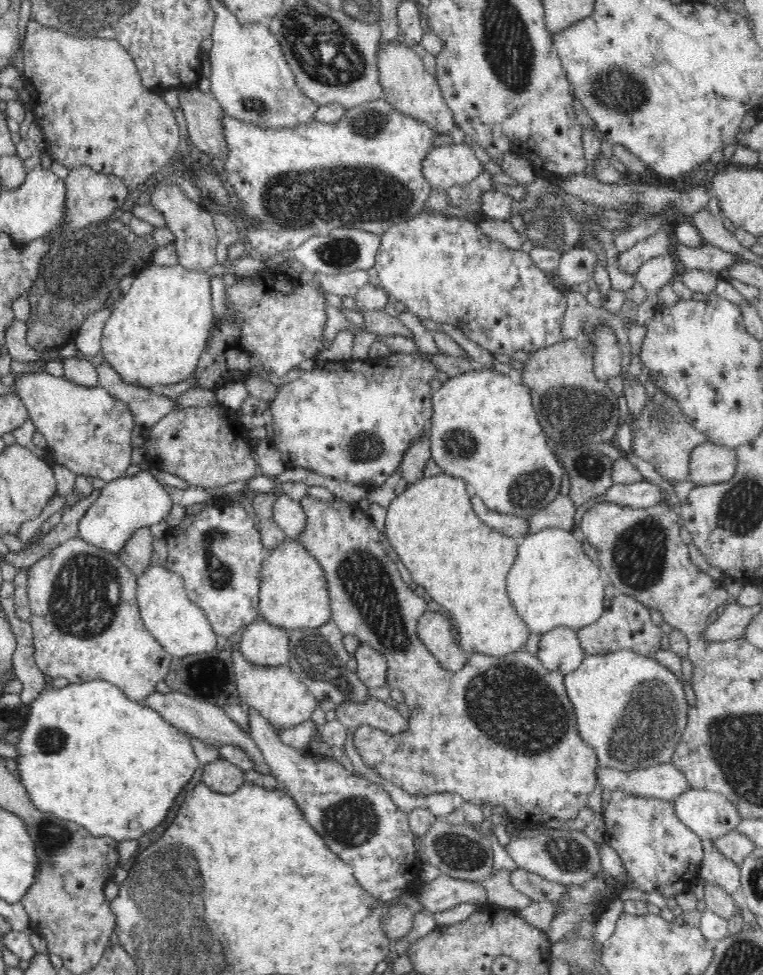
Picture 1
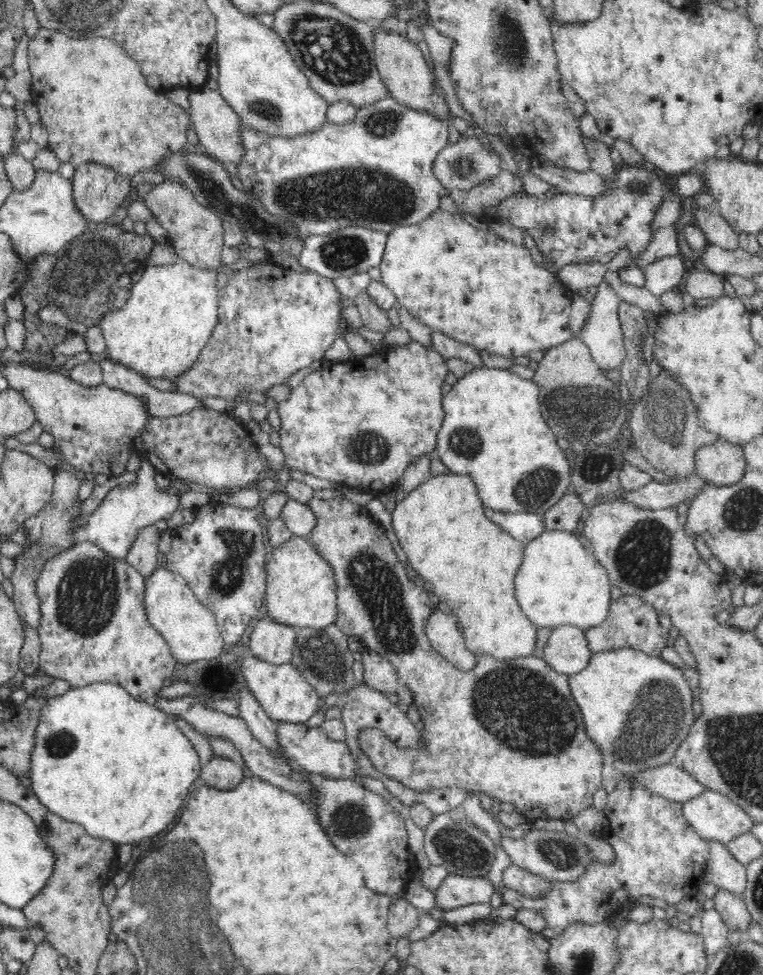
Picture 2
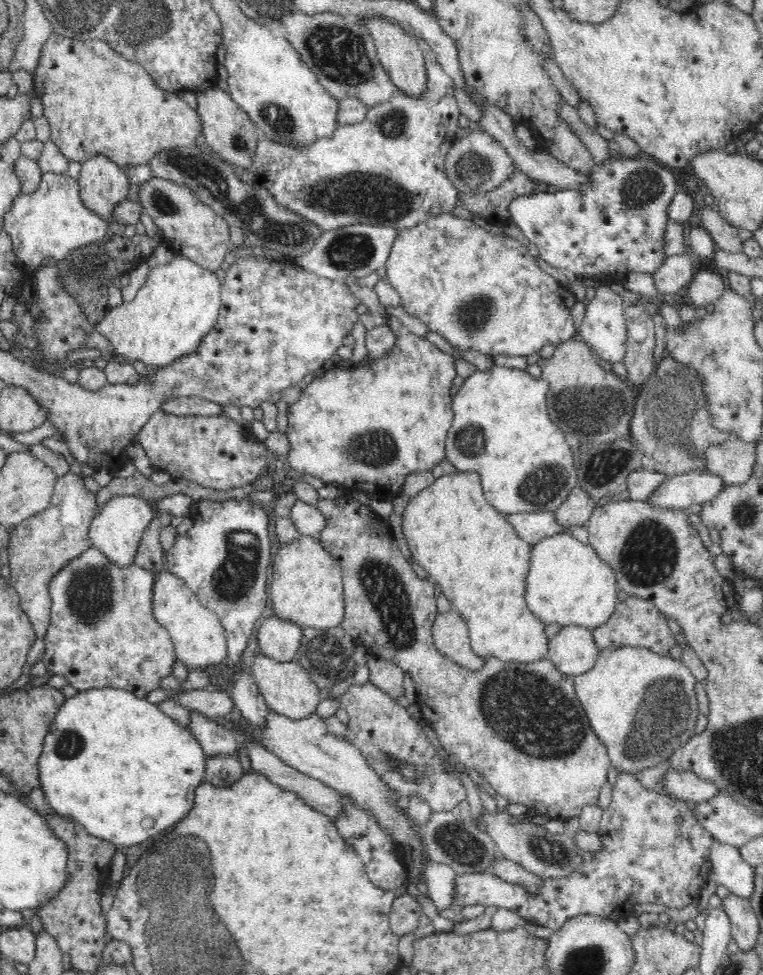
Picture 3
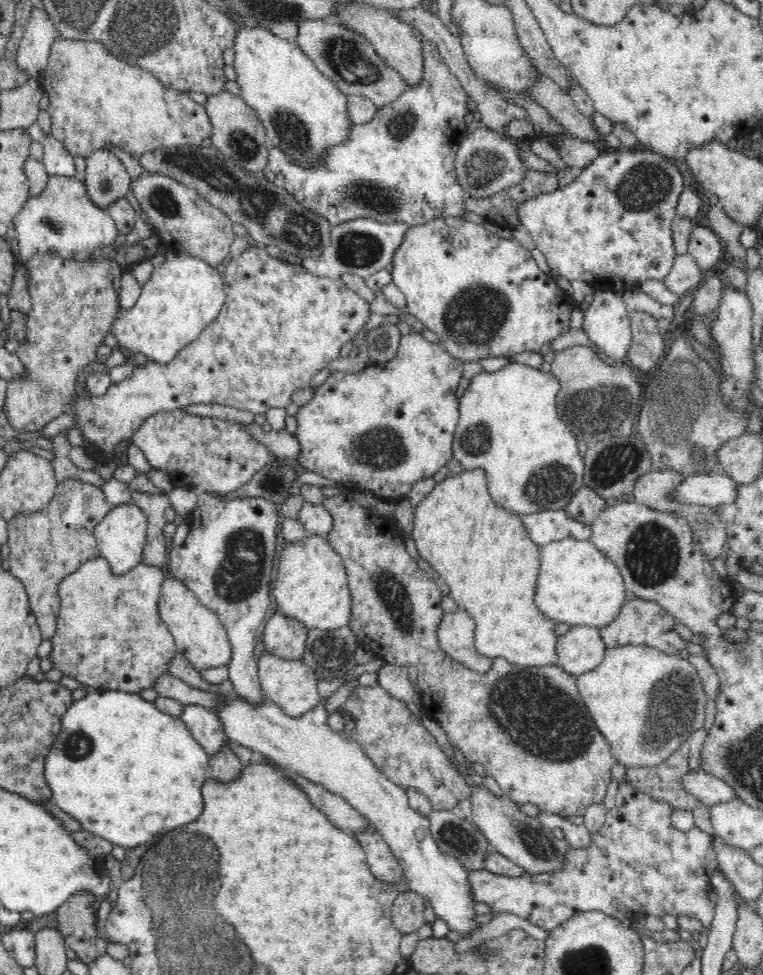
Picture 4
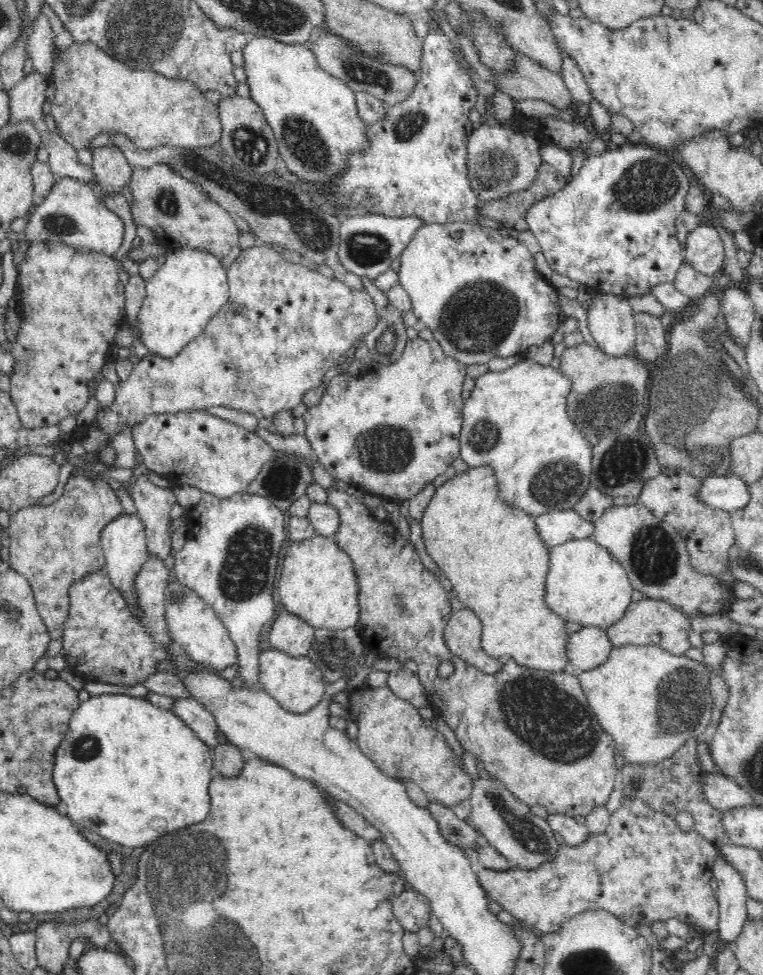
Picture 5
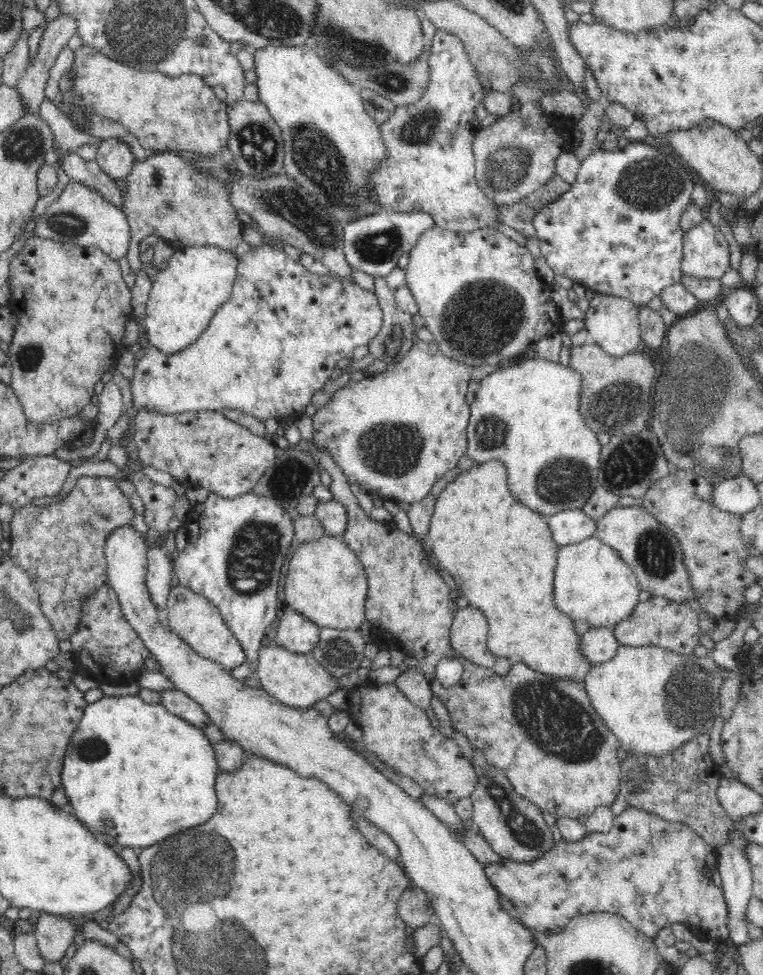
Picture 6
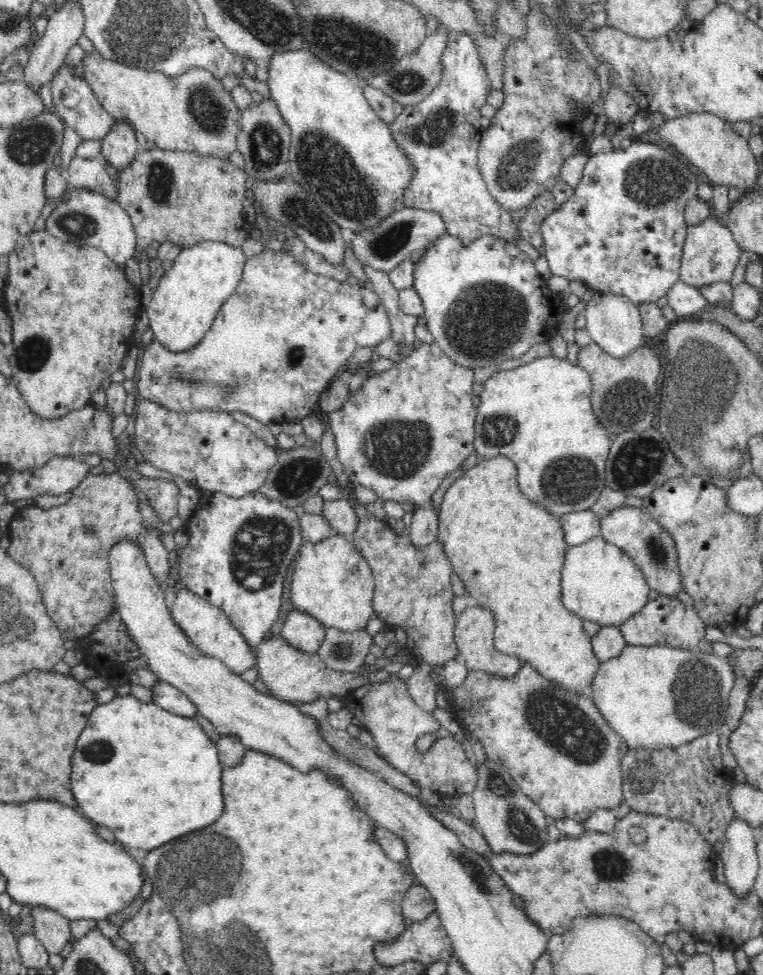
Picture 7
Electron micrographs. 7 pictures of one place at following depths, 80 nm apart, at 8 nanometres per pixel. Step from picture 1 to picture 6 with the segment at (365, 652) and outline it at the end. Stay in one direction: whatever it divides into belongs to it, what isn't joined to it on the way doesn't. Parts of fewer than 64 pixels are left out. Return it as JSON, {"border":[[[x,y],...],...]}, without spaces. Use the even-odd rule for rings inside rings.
{"border":[[[408,668],[401,672],[401,675],[394,681],[394,685],[418,708],[425,710],[430,708],[432,689],[428,678],[424,677],[422,671]]]}

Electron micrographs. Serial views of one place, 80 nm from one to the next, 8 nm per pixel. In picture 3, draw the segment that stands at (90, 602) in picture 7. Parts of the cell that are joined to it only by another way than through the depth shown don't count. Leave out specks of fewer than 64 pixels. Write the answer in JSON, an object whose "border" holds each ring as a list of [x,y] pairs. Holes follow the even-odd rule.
{"border":[[[68,472],[64,477],[57,478],[49,508],[9,529],[13,538],[7,546],[11,584],[20,599],[20,608],[36,631],[37,638],[44,639],[45,626],[49,620],[48,579],[70,559],[93,546],[88,528],[100,512],[96,492],[86,490],[83,480]]]}

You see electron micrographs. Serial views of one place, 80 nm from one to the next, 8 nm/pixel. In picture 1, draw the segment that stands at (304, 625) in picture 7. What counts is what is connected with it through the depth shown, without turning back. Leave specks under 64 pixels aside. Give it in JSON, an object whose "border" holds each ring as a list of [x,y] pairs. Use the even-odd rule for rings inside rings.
{"border":[[[260,619],[248,624],[239,651],[252,666],[279,667],[290,658],[290,631]]]}

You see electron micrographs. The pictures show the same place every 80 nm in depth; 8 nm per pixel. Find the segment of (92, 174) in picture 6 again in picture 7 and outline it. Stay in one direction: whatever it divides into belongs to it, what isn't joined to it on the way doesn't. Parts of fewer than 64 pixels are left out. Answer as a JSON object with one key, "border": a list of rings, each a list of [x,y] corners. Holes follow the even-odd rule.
{"border":[[[75,156],[70,161],[66,176],[74,188],[87,188],[103,194],[104,197],[117,200],[115,181],[106,172],[105,160],[100,157],[80,158]]]}

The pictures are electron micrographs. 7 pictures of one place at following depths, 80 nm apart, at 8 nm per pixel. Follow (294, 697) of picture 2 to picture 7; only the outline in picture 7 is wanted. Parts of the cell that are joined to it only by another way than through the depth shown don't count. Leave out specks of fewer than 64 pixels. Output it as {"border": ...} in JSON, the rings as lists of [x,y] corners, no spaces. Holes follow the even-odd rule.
{"border":[[[280,635],[270,639],[264,639],[254,652],[257,657],[255,668],[258,670],[258,678],[263,682],[269,694],[285,703],[300,702],[309,703],[328,696],[346,696],[358,687],[363,687],[364,678],[356,676],[356,672],[340,672],[332,670],[318,657],[318,653],[298,651],[289,646],[280,638]]]}

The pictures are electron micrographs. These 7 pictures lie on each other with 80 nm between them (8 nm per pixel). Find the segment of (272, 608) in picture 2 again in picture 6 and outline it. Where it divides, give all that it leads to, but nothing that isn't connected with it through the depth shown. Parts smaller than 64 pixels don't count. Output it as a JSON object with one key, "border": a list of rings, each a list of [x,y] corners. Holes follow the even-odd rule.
{"border":[[[324,535],[312,541],[297,542],[288,560],[284,582],[289,610],[306,616],[319,627],[338,630],[358,629],[364,620],[364,600],[368,592],[366,571],[340,537]]]}

